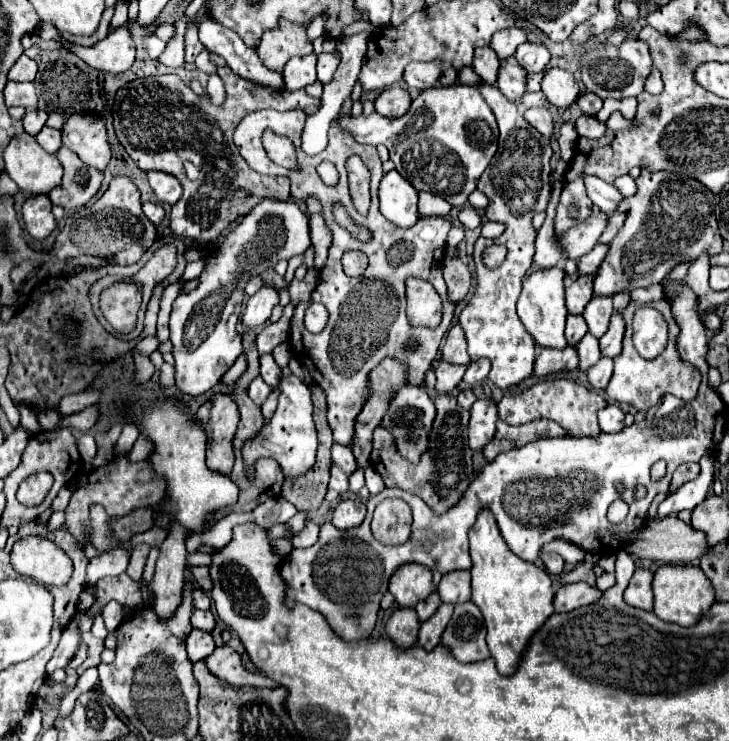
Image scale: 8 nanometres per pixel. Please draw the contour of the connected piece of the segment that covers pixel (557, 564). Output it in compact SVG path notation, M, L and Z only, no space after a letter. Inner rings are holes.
M542 553L540 559L544 561L544 567L546 567L548 573L552 573L552 575L560 575L562 573L564 561L560 559L560 555L556 555L556 553Z

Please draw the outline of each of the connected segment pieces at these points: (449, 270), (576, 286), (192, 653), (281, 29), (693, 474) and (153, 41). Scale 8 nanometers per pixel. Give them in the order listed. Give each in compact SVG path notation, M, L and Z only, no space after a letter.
M445 258L442 263L442 272L444 281L448 285L448 295L452 303L458 305L470 289L470 271L460 259Z
M580 275L570 287L566 287L566 309L572 315L580 315L588 301L594 297L592 291L594 277L592 275Z
M192 629L190 635L186 637L186 651L192 663L206 659L214 651L214 639L208 631Z
M280 19L276 29L264 31L258 45L258 55L262 63L266 63L266 67L274 67L274 71L282 71L290 57L310 53L312 41L308 41L306 27L288 19Z
M684 463L684 465L680 465L680 467L674 471L674 475L672 475L672 489L680 487L680 485L686 483L686 481L696 479L698 473L700 473L700 465L698 465L698 463Z
M146 36L144 40L144 45L148 56L154 60L157 59L166 48L166 42L160 40L156 36Z

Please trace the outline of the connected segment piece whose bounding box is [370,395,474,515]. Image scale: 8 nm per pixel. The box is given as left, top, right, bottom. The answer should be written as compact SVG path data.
M440 395L434 399L436 403L436 423L430 435L430 449L426 455L422 455L418 465L404 463L400 455L396 455L396 447L392 447L392 437L386 431L380 431L380 427L374 431L372 441L372 455L370 461L378 467L378 473L384 479L386 487L400 487L404 491L410 491L418 495L436 515L446 513L450 507L454 507L466 489L470 487L474 479L472 471L472 449L468 447L468 411L460 409L456 399L450 395Z

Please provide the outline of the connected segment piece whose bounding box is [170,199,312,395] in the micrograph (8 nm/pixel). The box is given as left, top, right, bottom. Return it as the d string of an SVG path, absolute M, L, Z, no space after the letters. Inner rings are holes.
M262 199L256 207L252 207L244 219L226 233L224 241L206 257L206 265L202 275L198 277L198 287L190 293L180 293L172 305L170 313L170 341L174 345L174 359L176 359L176 385L182 393L200 395L210 391L222 375L232 367L232 363L242 355L242 335L236 331L238 317L242 313L244 301L244 287L246 283L256 277L264 275L266 271L274 269L274 265L282 259L290 259L296 255L304 255L304 251L312 245L310 241L310 219L308 215L292 201L280 199Z

